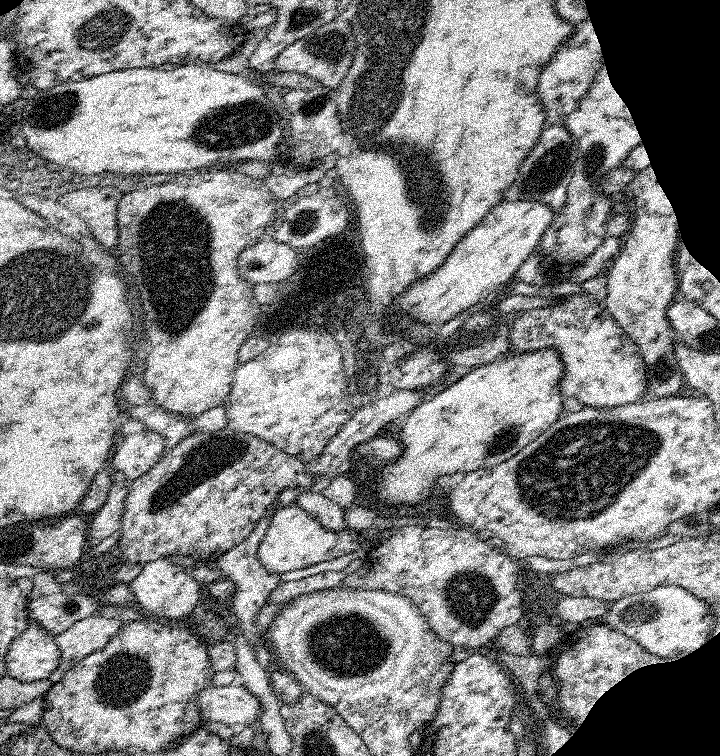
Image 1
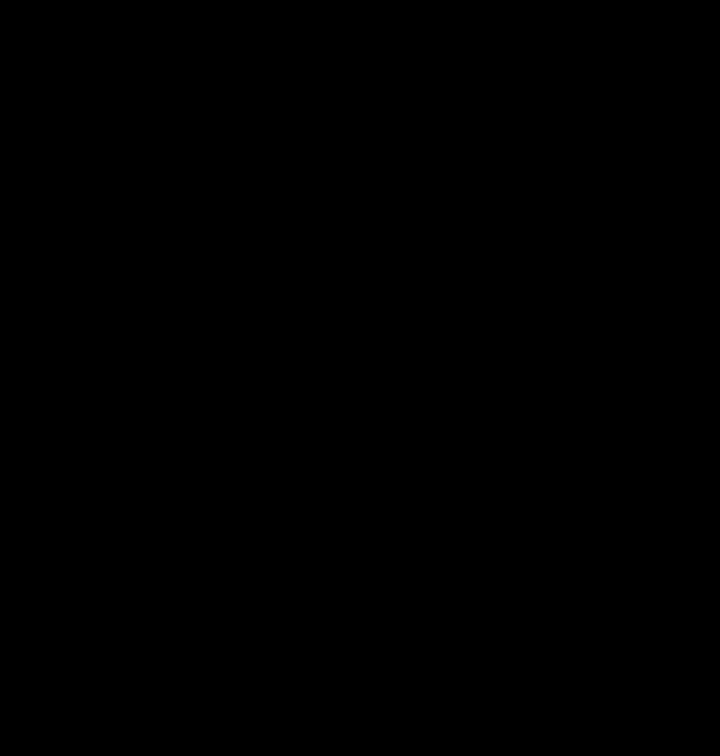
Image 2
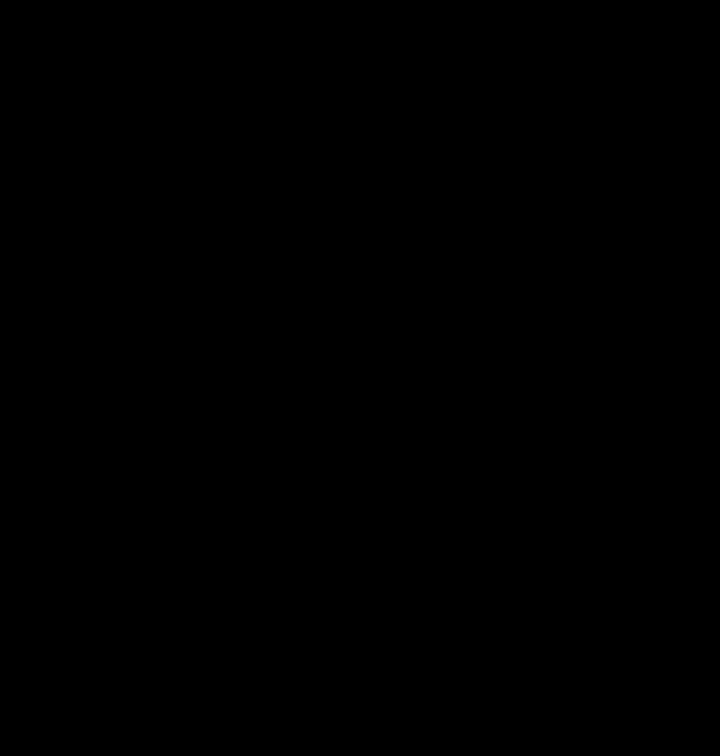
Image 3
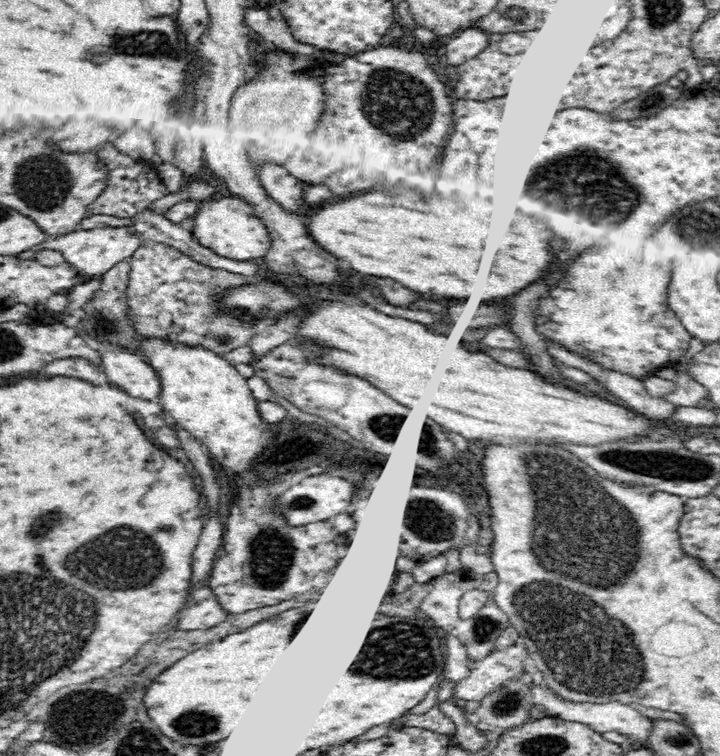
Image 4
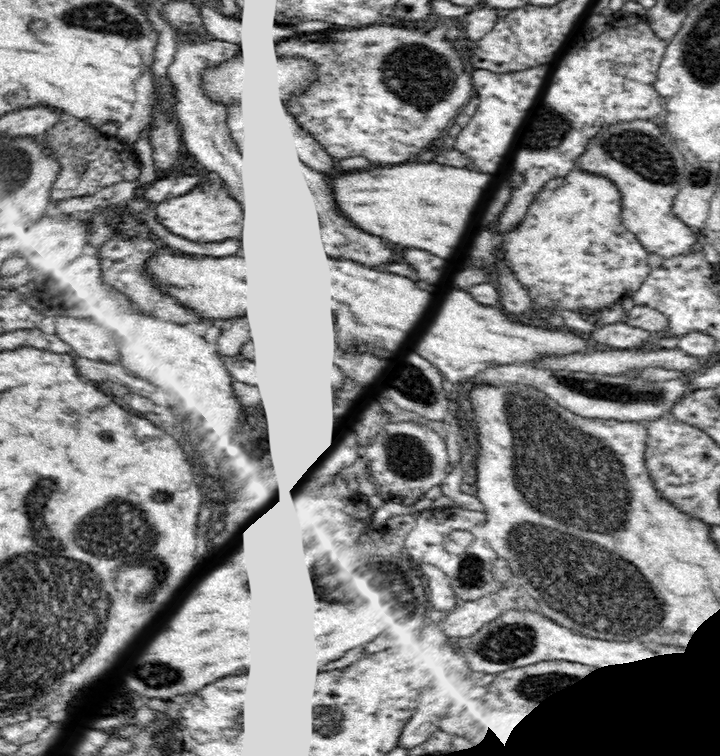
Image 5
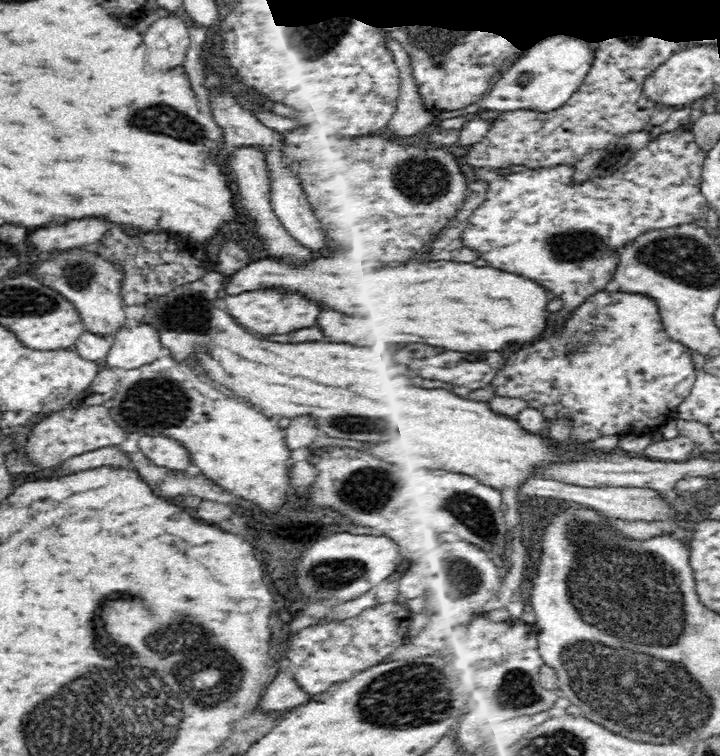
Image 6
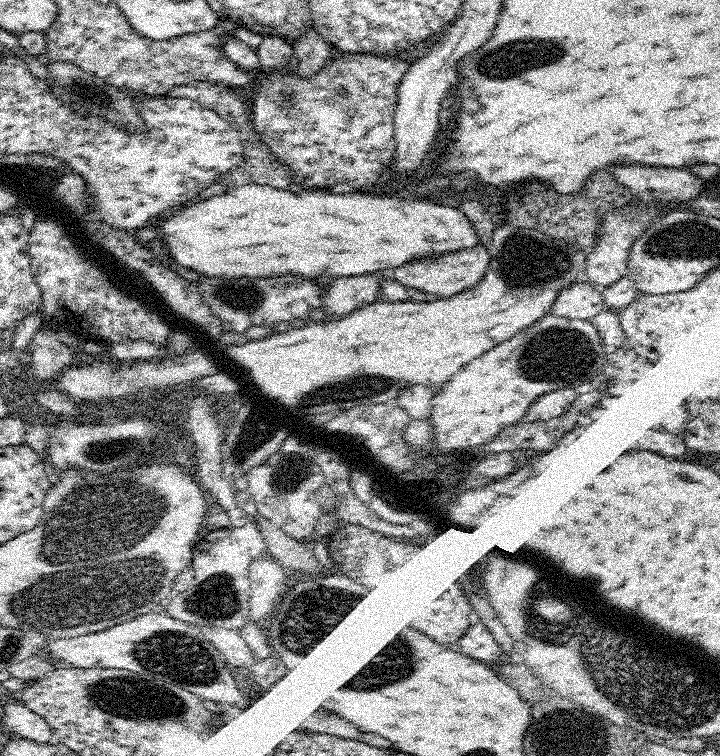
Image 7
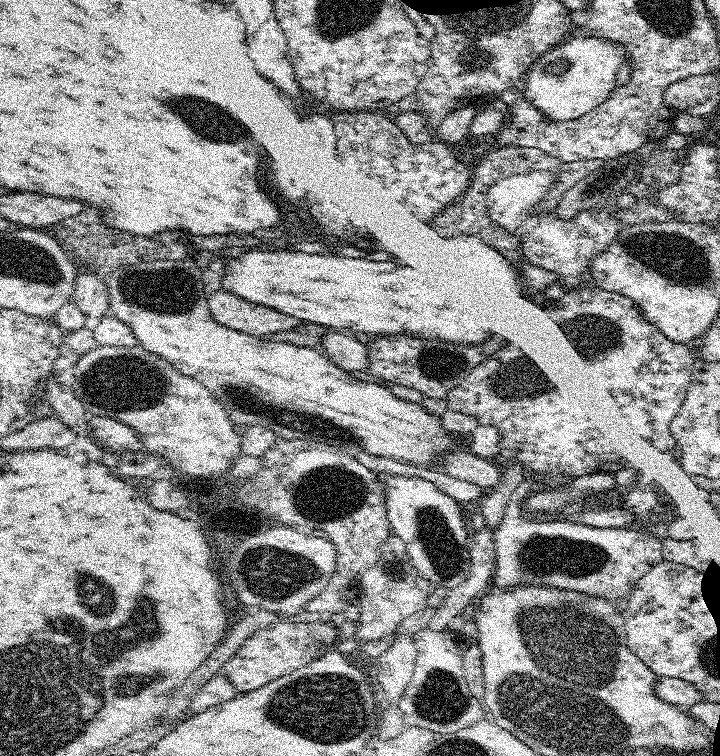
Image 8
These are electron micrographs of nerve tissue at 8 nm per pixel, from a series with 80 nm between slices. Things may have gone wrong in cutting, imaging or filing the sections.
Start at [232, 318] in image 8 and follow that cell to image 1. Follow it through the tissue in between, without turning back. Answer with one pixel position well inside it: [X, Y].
[294, 540]

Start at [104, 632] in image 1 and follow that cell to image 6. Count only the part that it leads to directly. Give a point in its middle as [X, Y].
[40, 320]

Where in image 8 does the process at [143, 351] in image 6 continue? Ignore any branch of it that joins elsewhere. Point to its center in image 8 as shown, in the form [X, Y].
[111, 332]

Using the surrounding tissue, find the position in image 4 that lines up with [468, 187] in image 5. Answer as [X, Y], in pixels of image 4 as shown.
[436, 215]

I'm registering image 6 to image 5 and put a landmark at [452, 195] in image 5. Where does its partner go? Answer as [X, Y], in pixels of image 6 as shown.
[453, 290]

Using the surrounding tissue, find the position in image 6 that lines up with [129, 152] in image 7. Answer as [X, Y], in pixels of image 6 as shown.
[565, 226]

